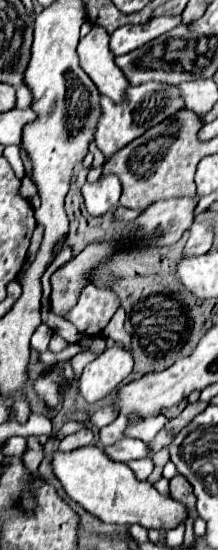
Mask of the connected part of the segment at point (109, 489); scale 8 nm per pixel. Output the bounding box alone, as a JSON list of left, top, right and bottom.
[52,446,188,532]

